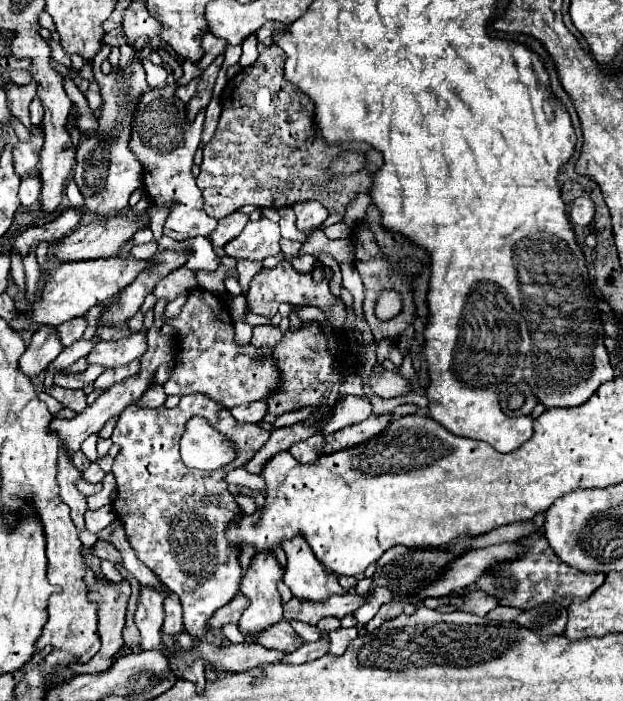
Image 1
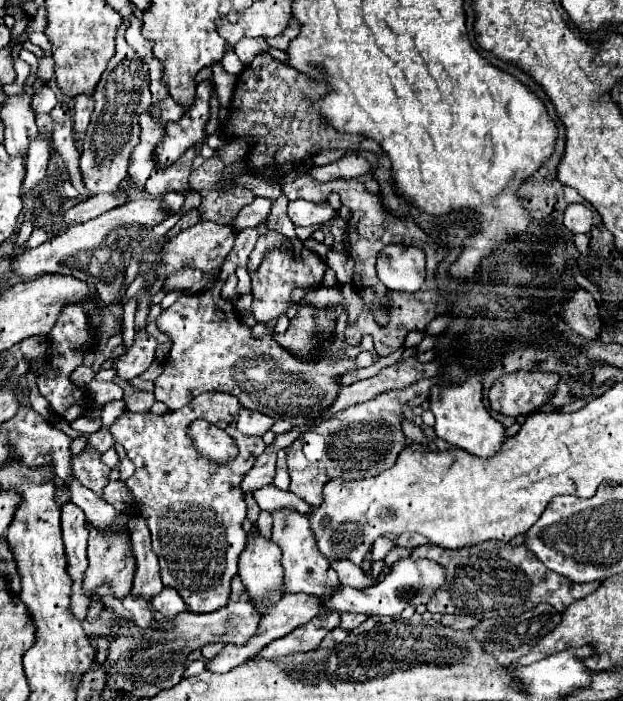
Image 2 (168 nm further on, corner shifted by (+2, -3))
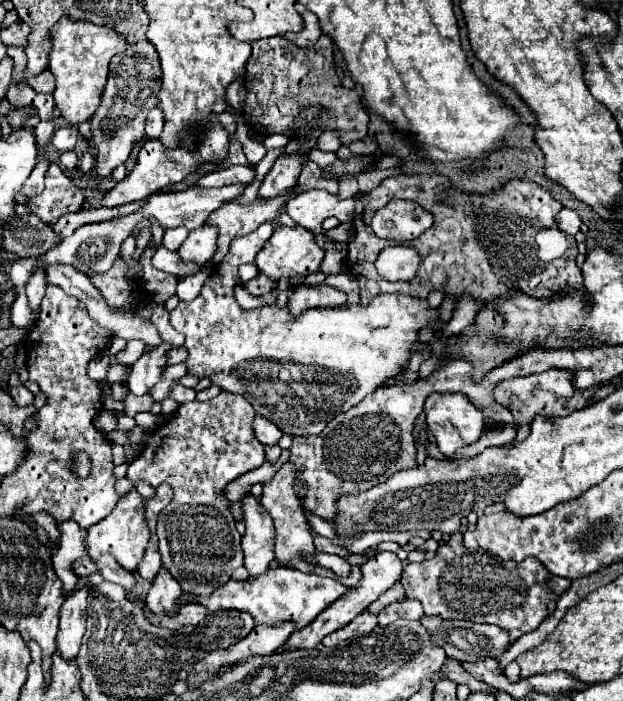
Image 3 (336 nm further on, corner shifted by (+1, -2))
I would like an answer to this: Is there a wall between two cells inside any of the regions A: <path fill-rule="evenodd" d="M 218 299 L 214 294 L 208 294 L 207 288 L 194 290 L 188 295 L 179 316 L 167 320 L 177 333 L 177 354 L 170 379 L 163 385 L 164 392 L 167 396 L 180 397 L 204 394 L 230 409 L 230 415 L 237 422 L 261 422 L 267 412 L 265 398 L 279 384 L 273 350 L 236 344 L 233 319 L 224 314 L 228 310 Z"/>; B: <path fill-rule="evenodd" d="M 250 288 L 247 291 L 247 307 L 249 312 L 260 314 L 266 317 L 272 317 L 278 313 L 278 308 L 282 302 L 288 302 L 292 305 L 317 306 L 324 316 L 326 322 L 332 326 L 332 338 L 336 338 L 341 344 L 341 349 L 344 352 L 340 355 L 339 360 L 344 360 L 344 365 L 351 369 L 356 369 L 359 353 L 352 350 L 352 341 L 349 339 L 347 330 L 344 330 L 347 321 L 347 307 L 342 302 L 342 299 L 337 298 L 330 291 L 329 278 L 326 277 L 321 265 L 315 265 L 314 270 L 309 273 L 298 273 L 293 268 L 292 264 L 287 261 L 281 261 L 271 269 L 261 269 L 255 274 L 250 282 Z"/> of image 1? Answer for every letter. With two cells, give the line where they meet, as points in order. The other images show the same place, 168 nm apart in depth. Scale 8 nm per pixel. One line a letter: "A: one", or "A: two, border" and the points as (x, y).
A: two, border (264, 399), (236, 405), (230, 409)
B: one

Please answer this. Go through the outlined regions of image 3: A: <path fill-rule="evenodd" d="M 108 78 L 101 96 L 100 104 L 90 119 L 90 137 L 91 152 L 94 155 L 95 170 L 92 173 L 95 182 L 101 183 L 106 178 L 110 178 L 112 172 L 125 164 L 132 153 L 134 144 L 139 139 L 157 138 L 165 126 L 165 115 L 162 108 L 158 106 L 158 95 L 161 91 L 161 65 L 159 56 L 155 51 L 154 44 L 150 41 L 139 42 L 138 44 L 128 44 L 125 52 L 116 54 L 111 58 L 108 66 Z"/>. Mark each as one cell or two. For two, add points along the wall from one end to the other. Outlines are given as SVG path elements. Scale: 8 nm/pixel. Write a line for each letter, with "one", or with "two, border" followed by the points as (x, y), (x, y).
A: two, border (157, 106), (153, 107), (145, 118), (144, 131), (146, 136)

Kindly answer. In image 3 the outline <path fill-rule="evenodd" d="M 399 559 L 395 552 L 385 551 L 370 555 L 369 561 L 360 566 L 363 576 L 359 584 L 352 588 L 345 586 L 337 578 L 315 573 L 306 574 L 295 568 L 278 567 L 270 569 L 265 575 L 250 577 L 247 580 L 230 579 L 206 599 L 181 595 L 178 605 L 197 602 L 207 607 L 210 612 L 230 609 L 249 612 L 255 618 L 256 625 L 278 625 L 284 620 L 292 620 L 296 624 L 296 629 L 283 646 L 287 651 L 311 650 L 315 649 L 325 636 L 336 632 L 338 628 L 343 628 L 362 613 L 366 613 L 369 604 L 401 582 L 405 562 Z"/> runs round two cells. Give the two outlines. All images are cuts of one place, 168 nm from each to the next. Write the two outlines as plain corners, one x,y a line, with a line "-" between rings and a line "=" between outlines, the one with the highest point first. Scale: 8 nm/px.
385,551
370,555
369,561
365,562
363,566
360,566
360,571
363,576
360,582
358,582
359,584
352,586
348,595
341,596
341,599
336,600
336,603
325,608
324,612
320,612
320,615
316,616
316,620
313,620
313,622
307,624
307,626
300,630
295,629
294,632
289,635
285,643
283,643
286,650
315,649
315,647
324,640
325,636
336,632
338,628
343,628
362,613
366,613
366,608
369,604
375,602
386,590
390,590
391,587
397,586
397,584
401,582
401,575
405,567
405,562
399,559
395,552
=
278,567
270,569
265,575
250,577
247,580
230,579
206,599
198,599
193,595
181,595
178,605
197,602
207,607
210,612
230,609
249,612
255,618
256,625
278,625
284,620
292,620
296,624
296,630
300,630
316,620
316,616
324,612
325,608
336,603
341,596
348,595
350,591
351,588
339,582
337,578
315,573
306,574
295,568

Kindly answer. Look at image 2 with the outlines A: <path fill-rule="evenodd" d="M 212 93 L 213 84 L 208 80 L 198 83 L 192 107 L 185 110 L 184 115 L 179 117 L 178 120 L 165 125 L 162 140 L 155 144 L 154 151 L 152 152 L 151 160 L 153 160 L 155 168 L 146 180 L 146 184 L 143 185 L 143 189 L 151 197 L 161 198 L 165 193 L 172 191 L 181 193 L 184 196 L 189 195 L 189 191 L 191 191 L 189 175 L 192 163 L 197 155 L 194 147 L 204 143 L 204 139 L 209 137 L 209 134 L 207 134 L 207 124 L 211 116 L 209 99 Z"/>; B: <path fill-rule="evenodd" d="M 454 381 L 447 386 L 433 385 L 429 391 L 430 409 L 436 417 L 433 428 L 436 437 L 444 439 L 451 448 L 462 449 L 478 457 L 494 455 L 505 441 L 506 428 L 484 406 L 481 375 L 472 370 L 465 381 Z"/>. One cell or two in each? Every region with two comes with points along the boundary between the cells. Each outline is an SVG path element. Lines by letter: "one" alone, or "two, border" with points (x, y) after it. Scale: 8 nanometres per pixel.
A: two, border (193, 148), (188, 148), (165, 168), (155, 168)
B: one

